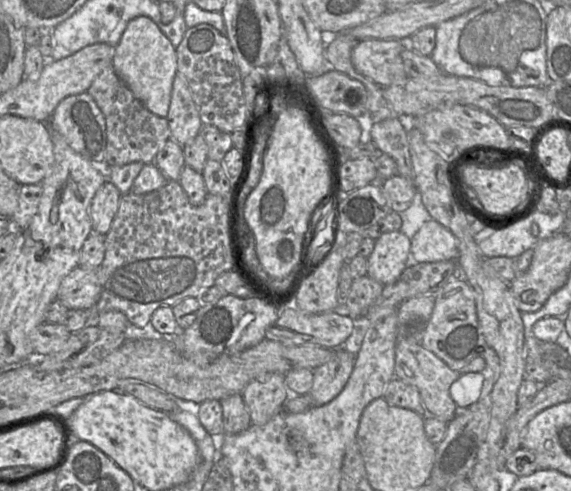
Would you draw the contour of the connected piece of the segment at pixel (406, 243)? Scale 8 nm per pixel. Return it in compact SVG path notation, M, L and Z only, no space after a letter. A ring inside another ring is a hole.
M399 231L383 233L367 258L367 276L383 286L396 280L410 263L411 240Z

